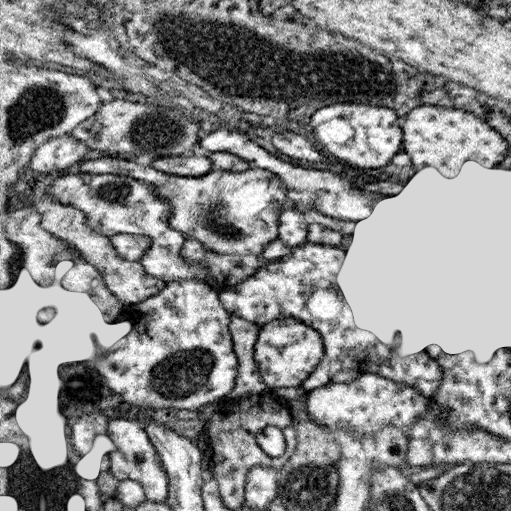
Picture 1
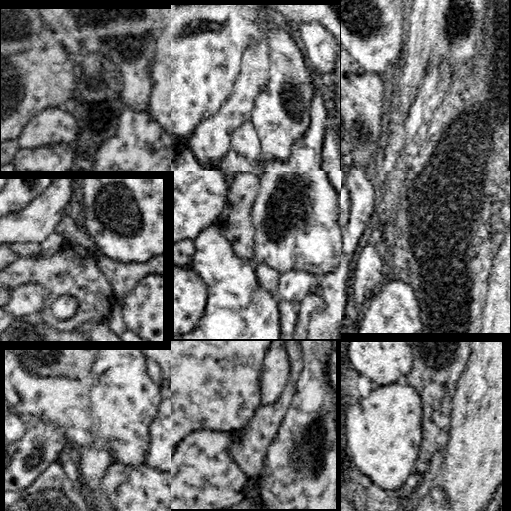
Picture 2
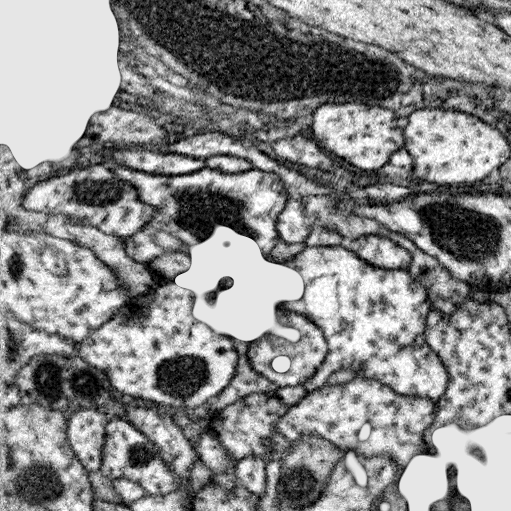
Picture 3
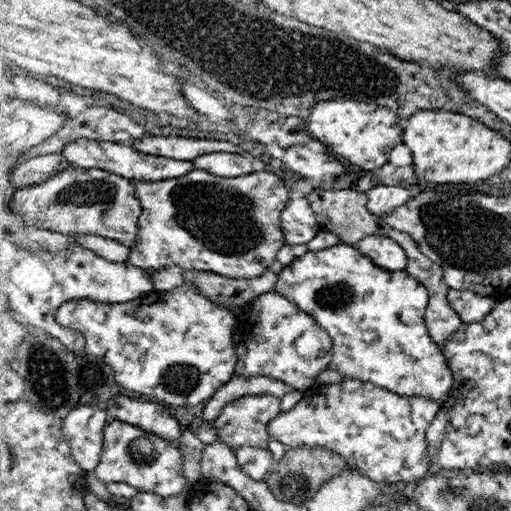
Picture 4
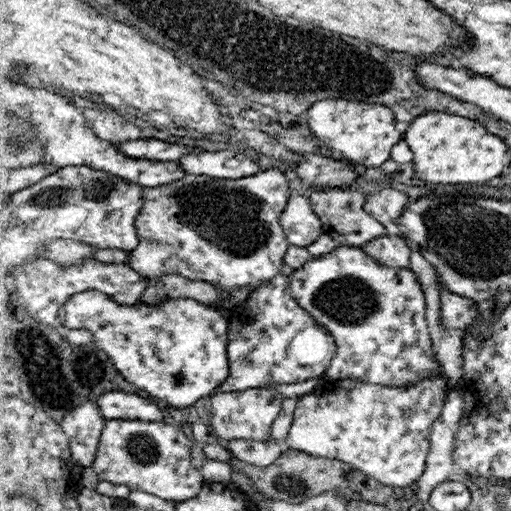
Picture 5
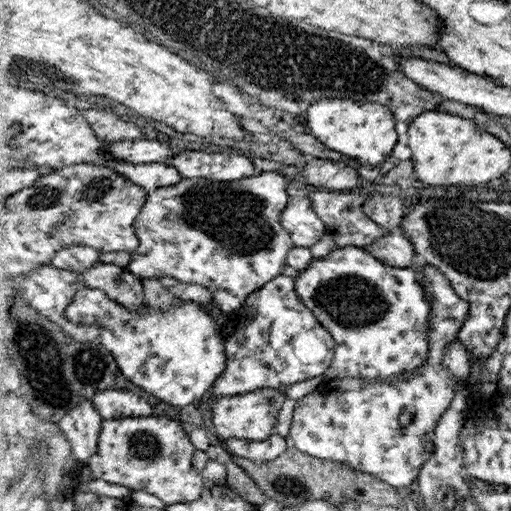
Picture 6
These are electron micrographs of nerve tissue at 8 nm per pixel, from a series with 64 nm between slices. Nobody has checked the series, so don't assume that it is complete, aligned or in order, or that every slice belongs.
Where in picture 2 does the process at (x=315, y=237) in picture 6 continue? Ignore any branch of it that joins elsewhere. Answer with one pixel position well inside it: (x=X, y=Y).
(x=295, y=286)

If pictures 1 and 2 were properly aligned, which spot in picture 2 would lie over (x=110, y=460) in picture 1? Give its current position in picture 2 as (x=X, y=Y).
(x=31, y=153)

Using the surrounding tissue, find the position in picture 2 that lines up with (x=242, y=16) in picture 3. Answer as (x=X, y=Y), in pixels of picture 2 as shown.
(x=489, y=196)

